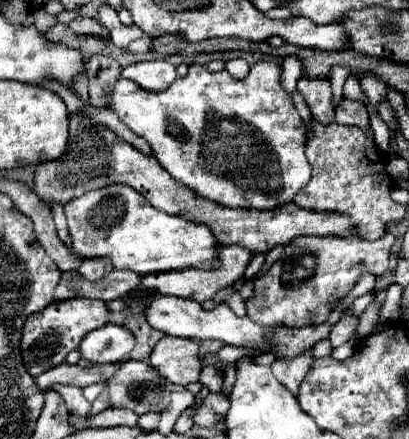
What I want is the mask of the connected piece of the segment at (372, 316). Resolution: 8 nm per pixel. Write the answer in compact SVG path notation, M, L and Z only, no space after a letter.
M387 289L377 291L375 303L371 303L371 305L363 311L363 315L359 317L359 327L357 327L357 335L359 335L359 337L365 337L365 335L369 335L369 333L375 329L375 325L377 325L377 321L379 321L379 313L381 313L385 295L387 295Z

